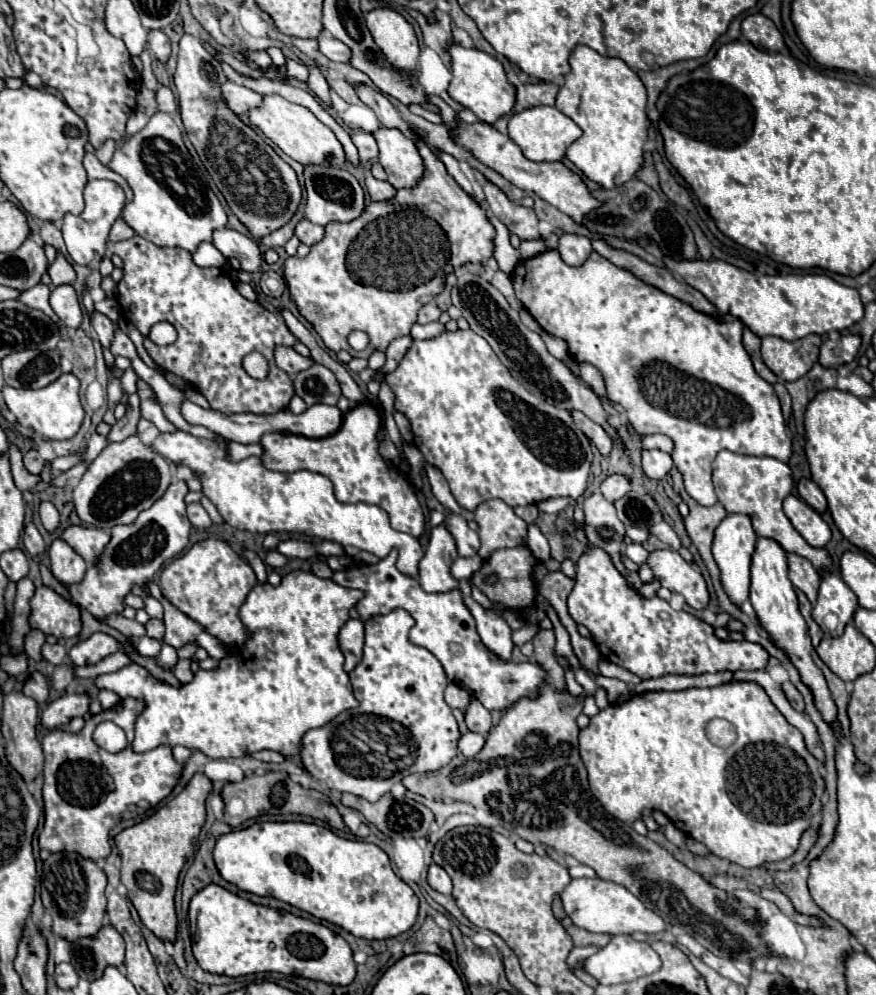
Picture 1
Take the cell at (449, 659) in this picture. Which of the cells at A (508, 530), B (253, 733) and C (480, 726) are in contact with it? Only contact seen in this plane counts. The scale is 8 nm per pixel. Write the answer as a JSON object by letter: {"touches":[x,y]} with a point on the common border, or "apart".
{"A":"apart","B":{"touches":[349,588]},"C":{"touches":[482,703]}}

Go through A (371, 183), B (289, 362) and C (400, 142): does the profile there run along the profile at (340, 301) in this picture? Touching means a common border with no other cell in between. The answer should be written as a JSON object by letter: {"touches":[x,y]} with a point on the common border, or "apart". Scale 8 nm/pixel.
{"A":{"touches":[386,200]},"B":"apart","C":{"touches":[416,150]}}

